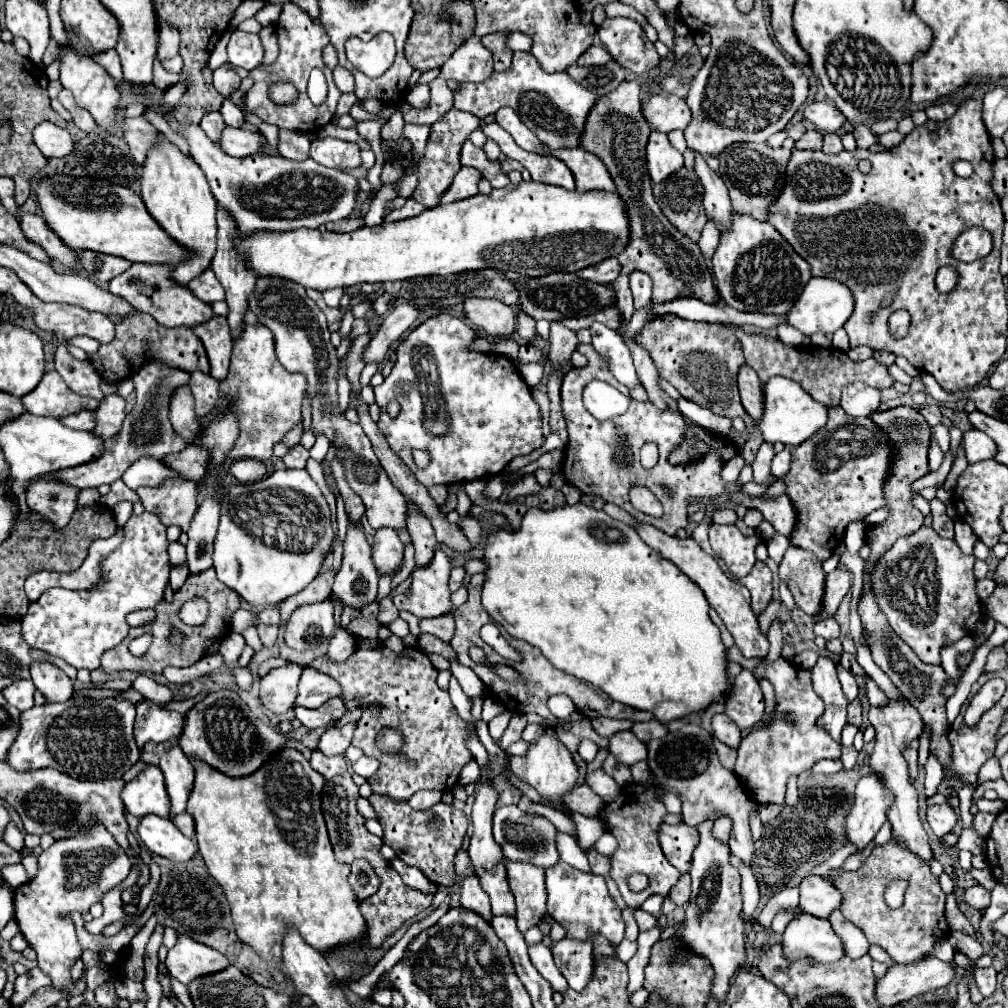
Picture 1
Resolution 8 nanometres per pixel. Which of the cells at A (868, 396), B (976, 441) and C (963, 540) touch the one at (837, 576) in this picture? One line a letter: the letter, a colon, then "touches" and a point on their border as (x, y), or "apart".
A: apart
B: apart
C: apart

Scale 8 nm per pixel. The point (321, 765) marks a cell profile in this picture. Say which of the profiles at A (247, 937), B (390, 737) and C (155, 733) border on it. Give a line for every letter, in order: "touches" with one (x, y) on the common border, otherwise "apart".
A: touches (316, 771)
B: apart
C: apart

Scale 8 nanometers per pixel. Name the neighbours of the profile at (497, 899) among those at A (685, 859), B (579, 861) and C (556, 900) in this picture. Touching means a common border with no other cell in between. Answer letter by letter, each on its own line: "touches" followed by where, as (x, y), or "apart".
A: apart
B: apart
C: apart

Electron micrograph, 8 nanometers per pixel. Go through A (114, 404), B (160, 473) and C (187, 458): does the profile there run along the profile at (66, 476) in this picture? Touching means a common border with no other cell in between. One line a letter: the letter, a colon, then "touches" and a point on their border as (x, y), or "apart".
A: touches (121, 429)
B: touches (138, 459)
C: touches (179, 451)

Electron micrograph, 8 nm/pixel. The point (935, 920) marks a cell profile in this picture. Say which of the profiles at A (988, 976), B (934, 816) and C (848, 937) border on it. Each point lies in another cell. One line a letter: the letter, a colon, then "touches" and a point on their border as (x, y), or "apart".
A: apart
B: apart
C: touches (855, 925)

